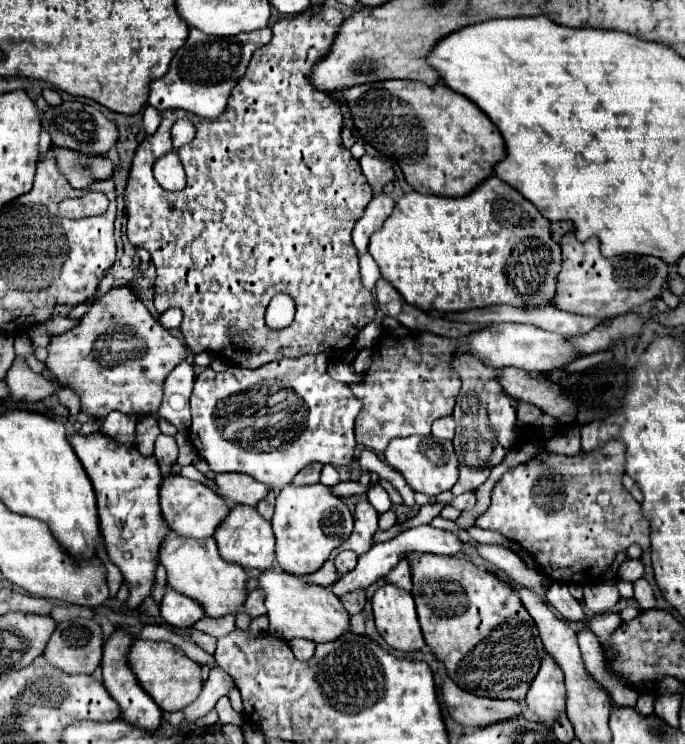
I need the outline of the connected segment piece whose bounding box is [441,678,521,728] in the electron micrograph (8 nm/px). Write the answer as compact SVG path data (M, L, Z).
M443 680L441 696L447 706L449 716L469 728L487 726L491 722L499 722L499 718L513 718L521 714L521 706L515 700L493 700L493 698L479 698L471 692L459 688L453 680Z

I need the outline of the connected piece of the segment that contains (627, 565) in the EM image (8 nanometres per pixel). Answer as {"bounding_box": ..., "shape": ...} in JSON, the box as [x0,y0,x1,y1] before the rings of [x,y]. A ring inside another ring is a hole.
{"bounding_box":[617,560,643,582],"shape":[[[625,560],[619,570],[617,570],[617,578],[619,580],[627,580],[627,582],[635,582],[637,578],[643,576],[643,564],[639,560]]]}

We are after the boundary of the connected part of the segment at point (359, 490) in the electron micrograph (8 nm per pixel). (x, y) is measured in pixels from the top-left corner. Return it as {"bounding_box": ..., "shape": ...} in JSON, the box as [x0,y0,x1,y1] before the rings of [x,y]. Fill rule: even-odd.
{"bounding_box":[331,481,374,497],"shape":[[[340,481],[338,484],[336,484],[335,486],[332,487],[331,491],[336,496],[350,497],[352,495],[359,495],[359,494],[366,493],[371,486],[374,486],[374,484],[371,483],[369,487],[364,487],[364,486],[358,484],[357,482]]]}

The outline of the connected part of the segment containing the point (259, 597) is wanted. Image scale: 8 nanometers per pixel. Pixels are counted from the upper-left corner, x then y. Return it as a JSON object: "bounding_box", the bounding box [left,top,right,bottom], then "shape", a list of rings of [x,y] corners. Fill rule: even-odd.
{"bounding_box":[243,590,267,618],"shape":[[[253,590],[253,592],[247,596],[247,600],[245,600],[245,604],[243,604],[243,610],[245,610],[251,618],[257,618],[257,616],[265,614],[267,610],[265,610],[265,604],[263,604],[263,594],[259,594],[259,590]]]}

